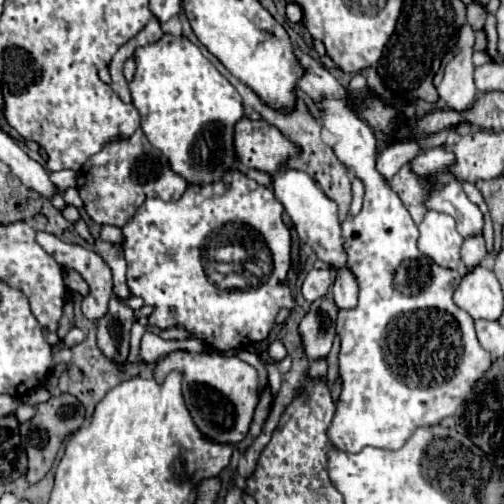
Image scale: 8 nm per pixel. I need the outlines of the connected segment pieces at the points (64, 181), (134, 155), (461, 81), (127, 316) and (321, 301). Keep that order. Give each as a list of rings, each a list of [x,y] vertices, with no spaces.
[[[62,170],[62,172],[50,172],[50,180],[58,184],[58,188],[70,188],[76,186],[76,172],[74,170]]]
[[[138,128],[132,138],[108,144],[102,152],[86,160],[78,174],[76,188],[84,202],[86,214],[96,224],[124,226],[146,198],[178,200],[184,194],[186,184],[188,182],[172,172],[170,162],[146,140],[146,134]]]
[[[462,26],[458,32],[458,52],[444,68],[444,80],[438,86],[440,98],[448,108],[466,110],[474,98],[474,66],[472,66],[472,46],[474,46],[474,30],[470,26]]]
[[[112,298],[108,312],[96,322],[98,348],[116,364],[124,364],[130,350],[130,328],[134,324],[134,310]]]
[[[318,298],[312,302],[310,312],[298,326],[308,358],[328,356],[336,336],[336,314],[338,308],[332,298]]]

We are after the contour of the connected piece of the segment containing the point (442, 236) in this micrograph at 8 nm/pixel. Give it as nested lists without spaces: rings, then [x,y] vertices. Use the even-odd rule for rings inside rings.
[[[428,210],[422,222],[418,224],[418,230],[420,230],[418,250],[424,256],[430,256],[442,268],[452,268],[452,270],[462,268],[460,246],[464,238],[456,232],[452,216]]]

